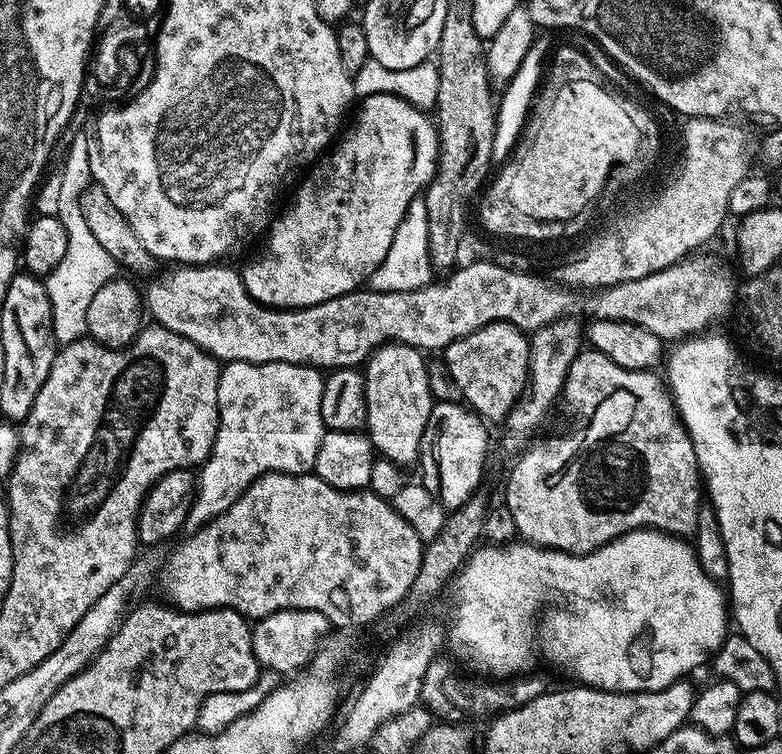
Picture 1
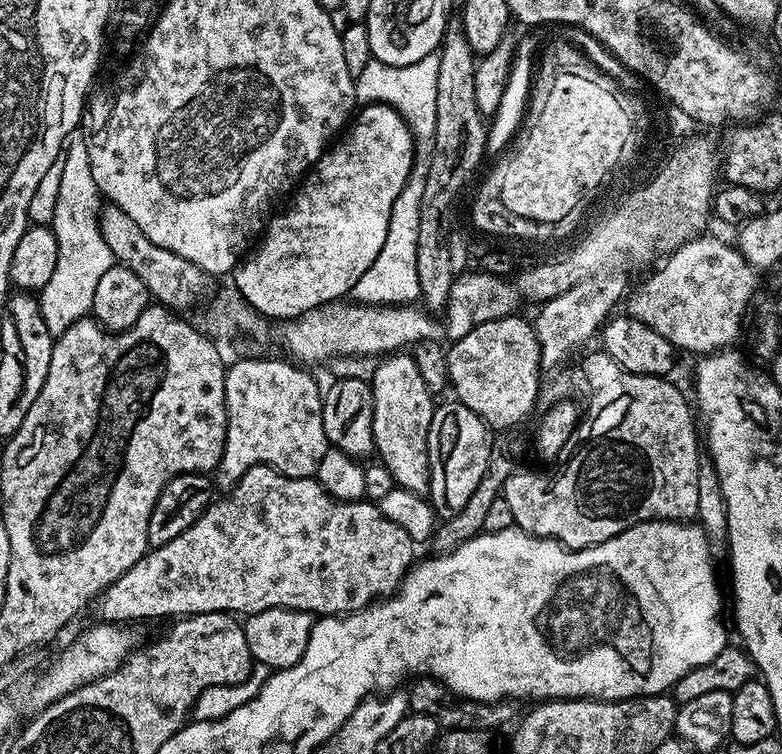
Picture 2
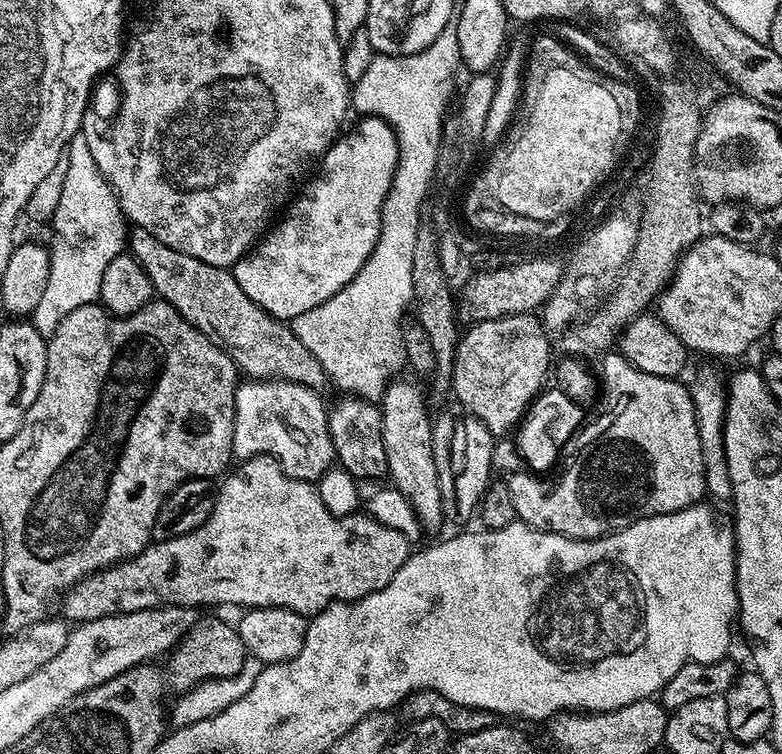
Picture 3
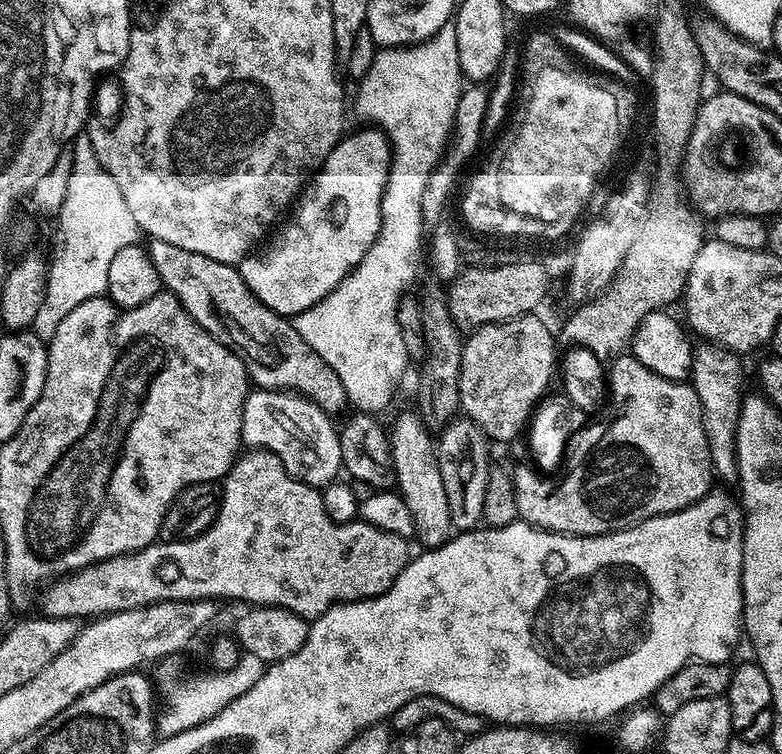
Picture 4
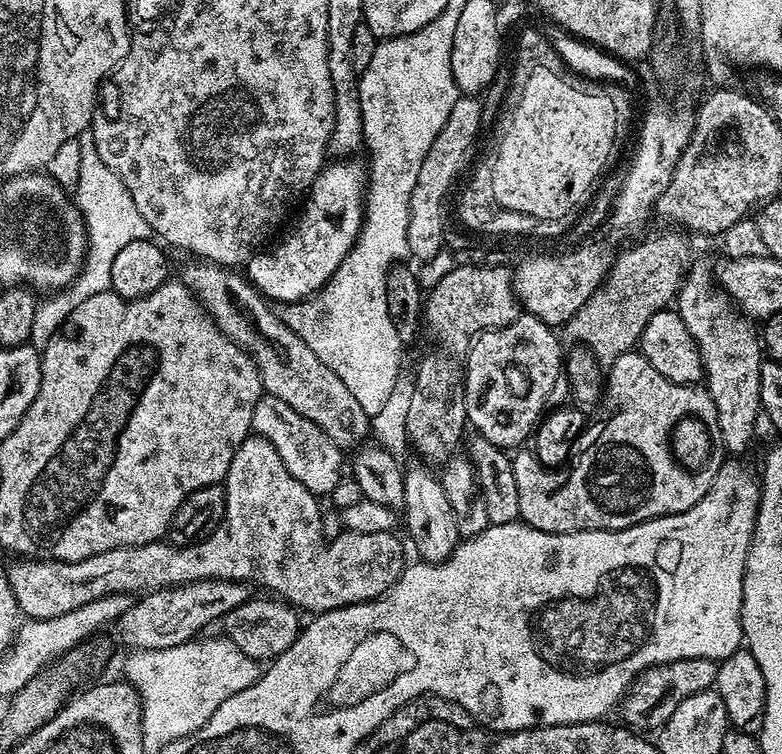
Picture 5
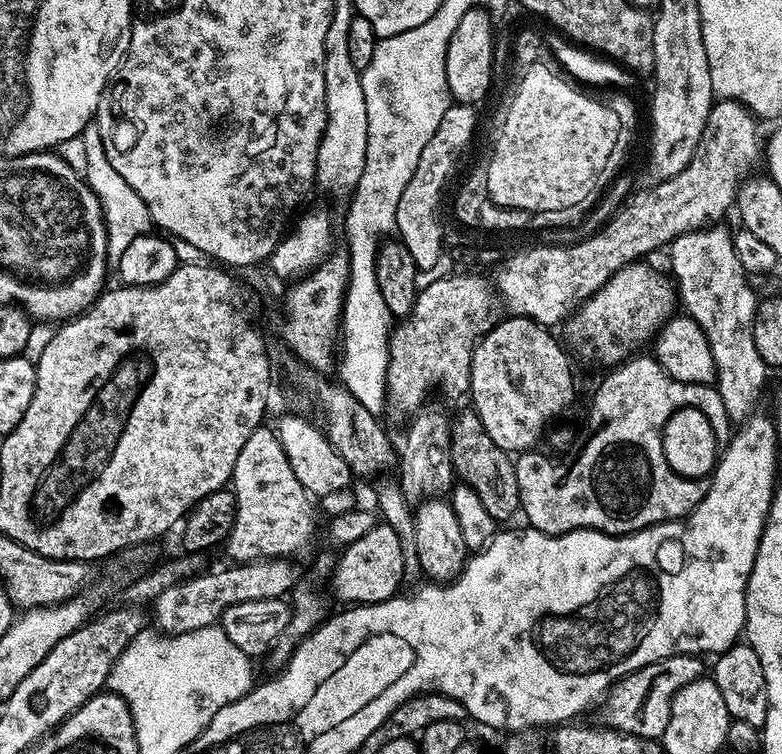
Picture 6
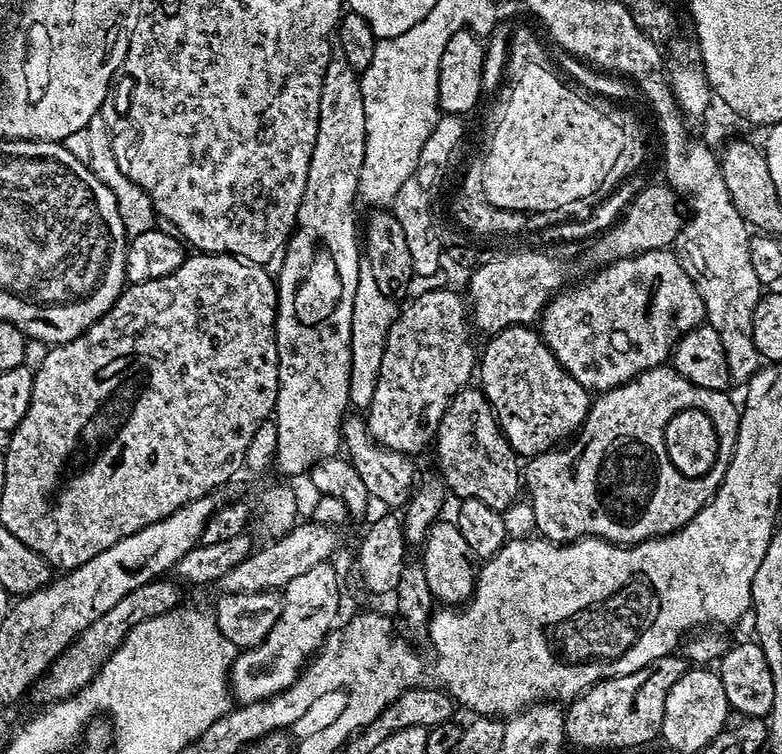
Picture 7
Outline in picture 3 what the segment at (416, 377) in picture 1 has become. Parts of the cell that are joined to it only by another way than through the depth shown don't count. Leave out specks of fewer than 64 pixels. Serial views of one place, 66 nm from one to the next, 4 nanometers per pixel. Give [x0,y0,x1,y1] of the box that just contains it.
[382,379,445,529]

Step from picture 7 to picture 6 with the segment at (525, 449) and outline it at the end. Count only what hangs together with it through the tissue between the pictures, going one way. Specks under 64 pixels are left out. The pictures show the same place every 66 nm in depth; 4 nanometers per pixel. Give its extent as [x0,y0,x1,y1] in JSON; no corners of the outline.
[470,315,576,454]

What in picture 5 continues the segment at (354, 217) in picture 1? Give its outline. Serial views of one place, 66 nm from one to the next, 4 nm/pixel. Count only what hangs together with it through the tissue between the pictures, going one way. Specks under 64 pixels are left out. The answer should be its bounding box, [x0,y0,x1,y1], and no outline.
[246,158,368,304]

